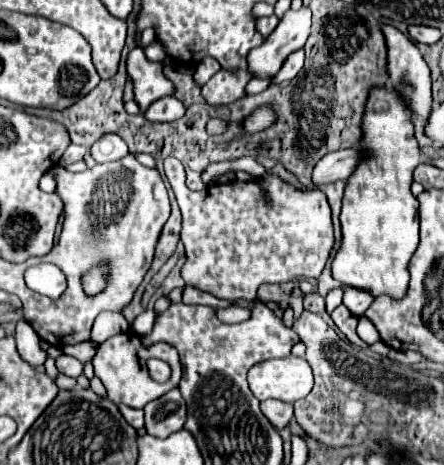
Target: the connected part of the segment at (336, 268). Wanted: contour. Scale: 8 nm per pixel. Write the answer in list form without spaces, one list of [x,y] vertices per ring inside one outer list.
[[[377,87],[369,93],[369,101],[363,115],[363,141],[361,141],[361,147],[369,153],[369,157],[359,163],[355,173],[347,179],[347,187],[345,187],[343,209],[341,209],[343,239],[331,263],[331,273],[333,273],[333,279],[337,279],[341,285],[363,289],[373,297],[389,295],[391,299],[403,299],[409,287],[407,265],[419,245],[419,202],[410,189],[414,169],[419,165],[419,147],[413,137],[413,131],[407,131],[407,129],[413,129],[411,119],[413,119],[411,111],[405,107],[403,99],[393,91]]]

